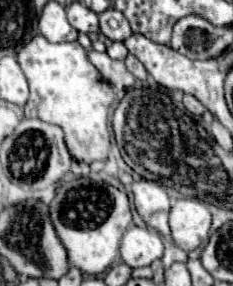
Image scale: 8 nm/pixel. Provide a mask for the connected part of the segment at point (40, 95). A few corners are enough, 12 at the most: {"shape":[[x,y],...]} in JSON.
{"shape":[[38,34],[18,62],[24,116],[60,126],[78,162],[110,150],[114,88],[78,42]]}

